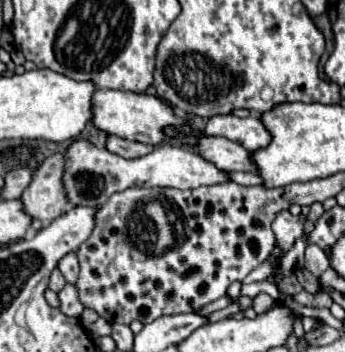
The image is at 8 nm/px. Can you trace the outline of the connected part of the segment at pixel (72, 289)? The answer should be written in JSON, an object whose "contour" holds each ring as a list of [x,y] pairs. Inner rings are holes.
{"contour":[[[65,285],[61,291],[59,291],[59,299],[61,299],[61,311],[65,315],[71,315],[71,317],[79,317],[83,313],[83,305],[79,301],[79,295],[77,295],[77,287],[75,285]]]}

